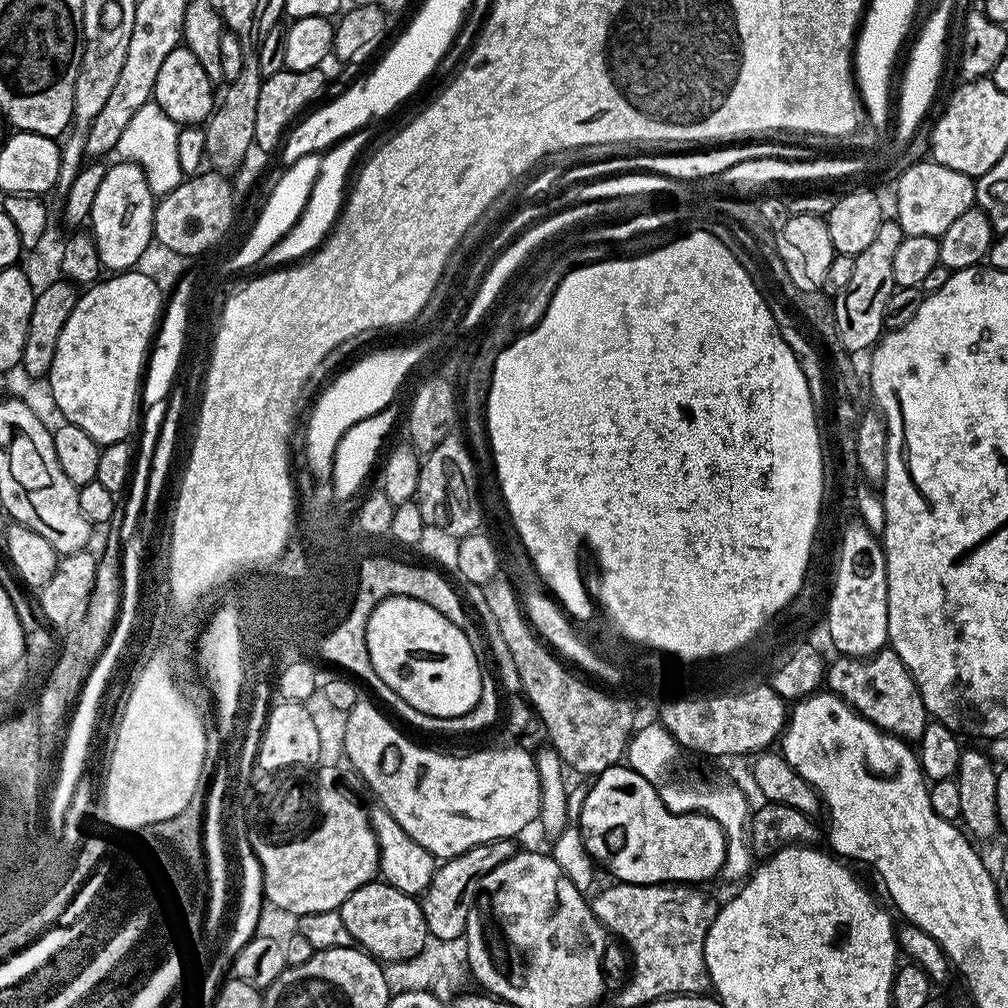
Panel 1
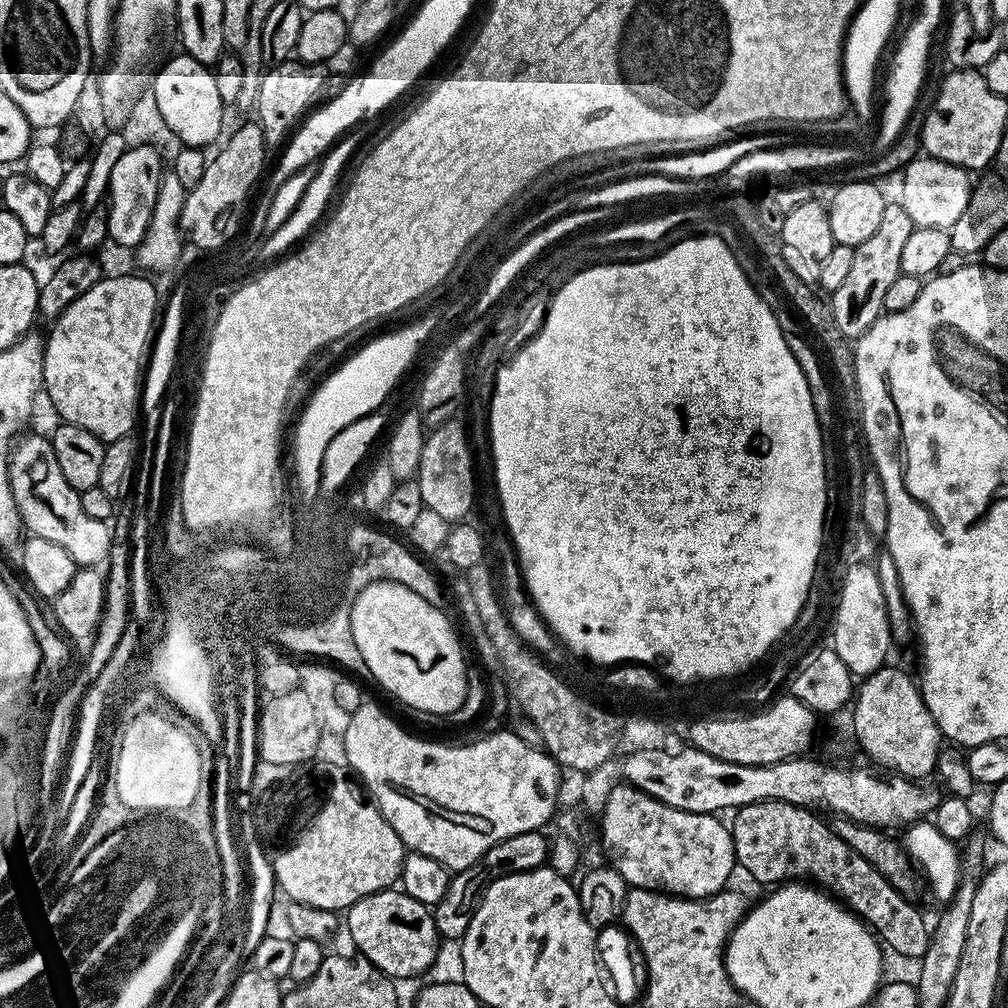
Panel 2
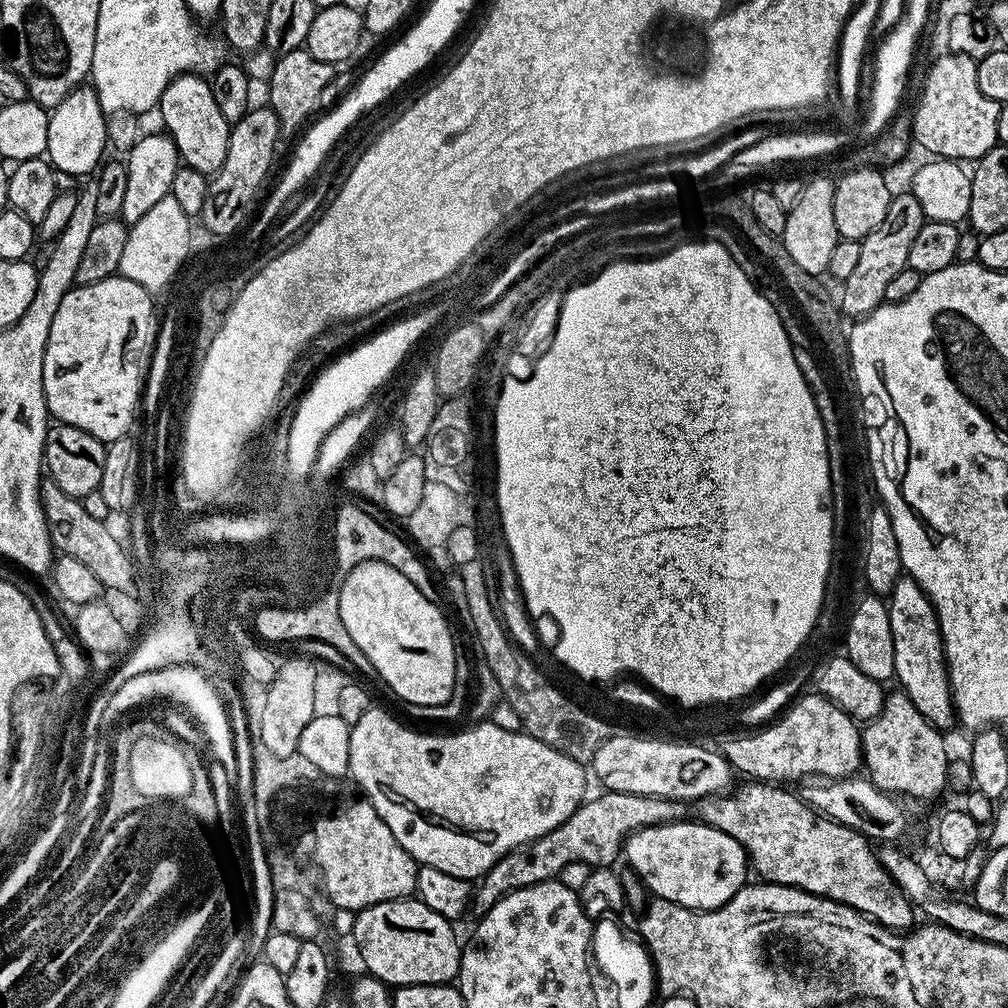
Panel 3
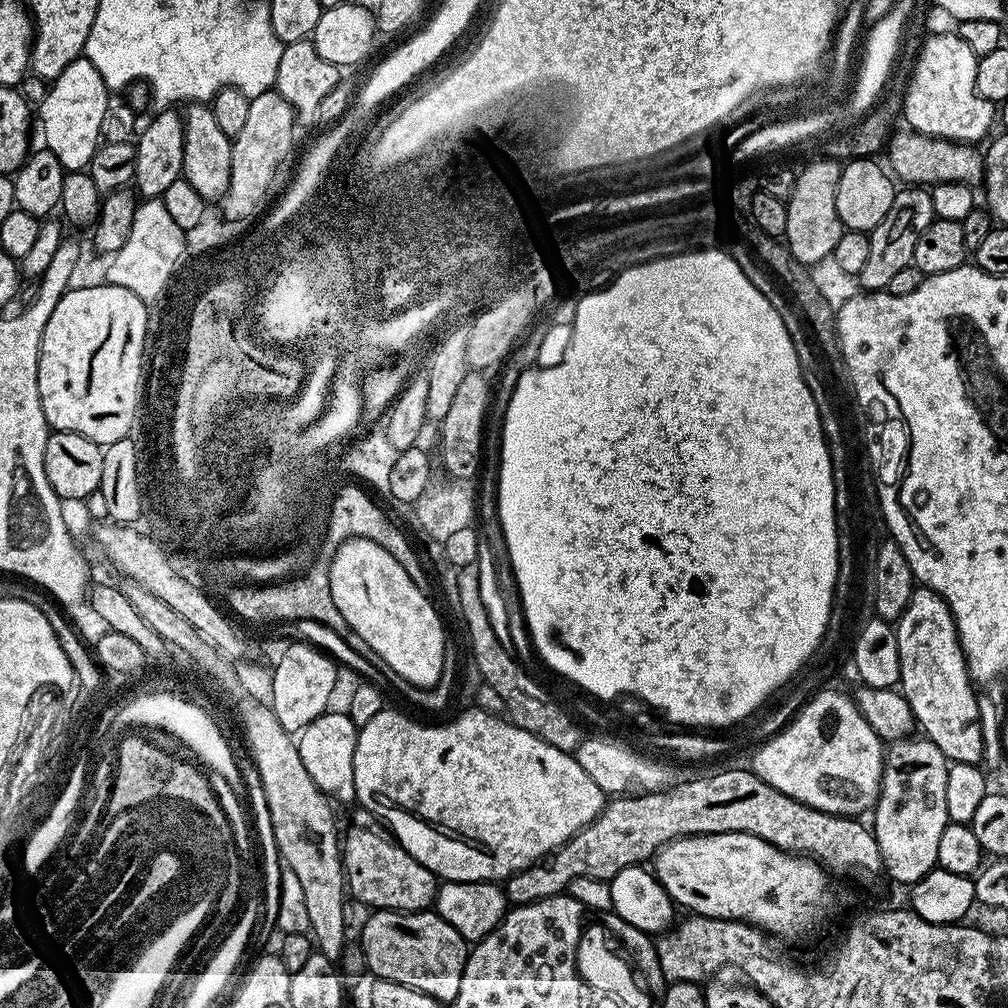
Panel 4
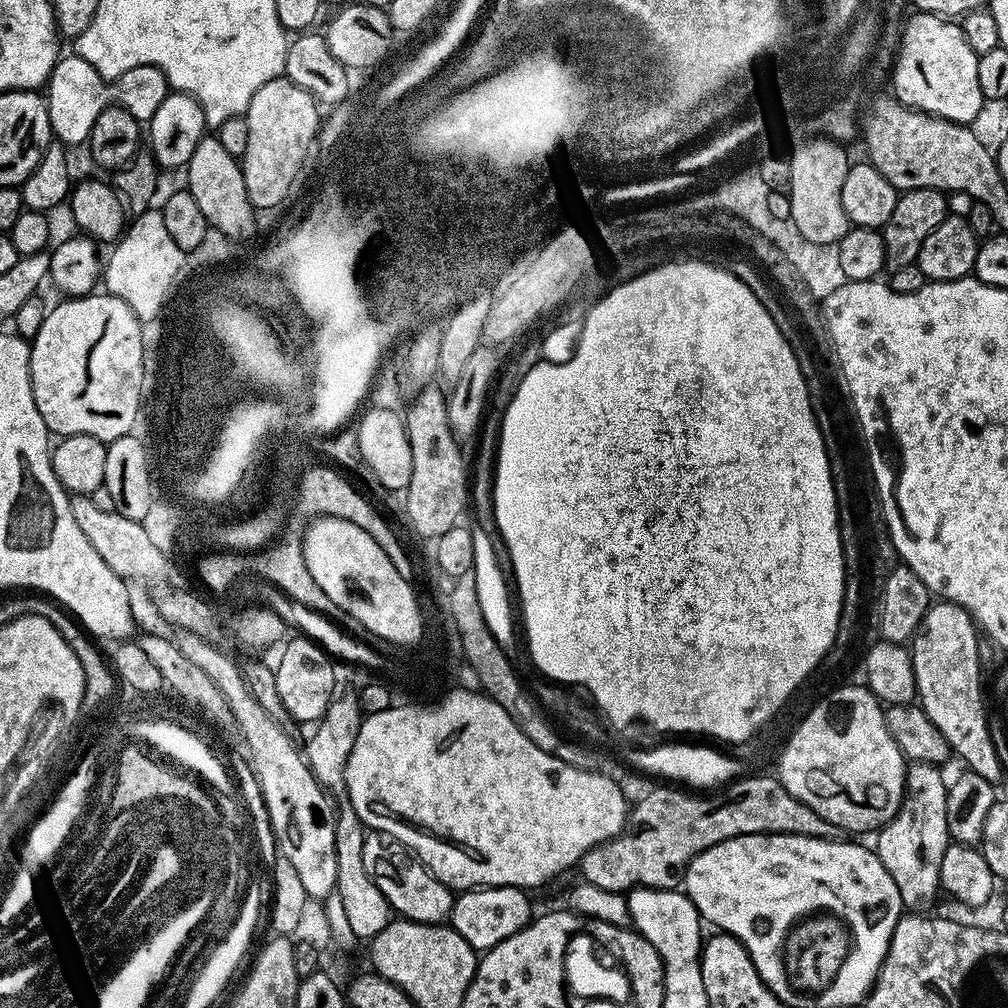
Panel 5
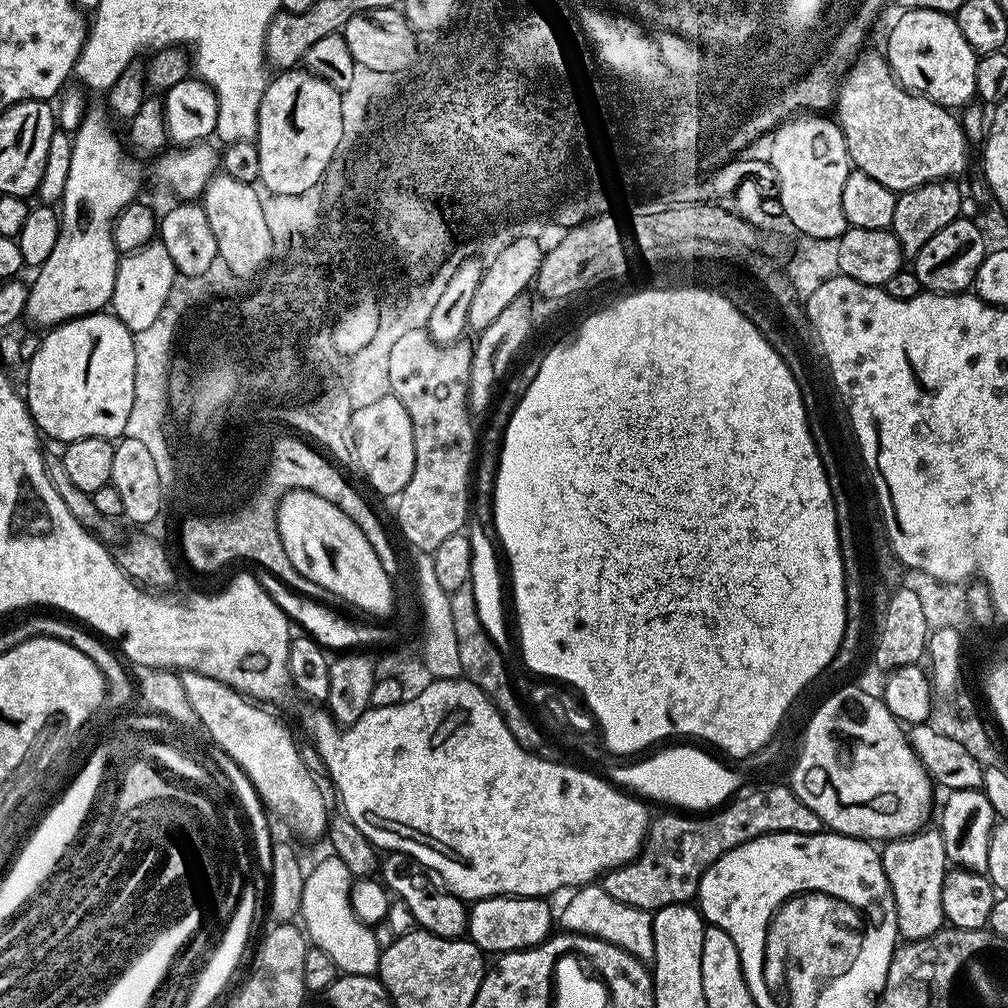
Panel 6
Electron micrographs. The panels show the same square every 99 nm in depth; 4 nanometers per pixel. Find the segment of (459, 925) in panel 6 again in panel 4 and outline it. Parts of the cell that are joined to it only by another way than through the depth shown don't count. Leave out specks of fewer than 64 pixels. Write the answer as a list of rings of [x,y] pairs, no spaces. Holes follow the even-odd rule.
[[[356,810],[352,824],[353,828],[342,836],[344,878],[351,899],[353,896],[369,904],[372,910],[423,912],[431,909],[436,902],[438,887],[434,873],[418,863],[383,827],[372,828],[374,817],[371,812]]]

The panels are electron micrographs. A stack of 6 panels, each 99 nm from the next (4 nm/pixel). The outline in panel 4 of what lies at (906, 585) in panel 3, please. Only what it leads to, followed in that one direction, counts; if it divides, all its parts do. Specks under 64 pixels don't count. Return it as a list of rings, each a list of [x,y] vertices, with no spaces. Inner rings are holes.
[[[917,586],[912,592],[906,610],[900,619],[895,621],[894,627],[898,638],[898,662],[900,663],[898,691],[906,698],[919,731],[927,740],[934,742],[938,750],[942,750],[942,754],[948,761],[979,765],[983,758],[983,734],[976,701],[977,689],[974,687],[972,677],[968,675],[968,663],[960,645],[960,635],[950,606],[934,590]]]

